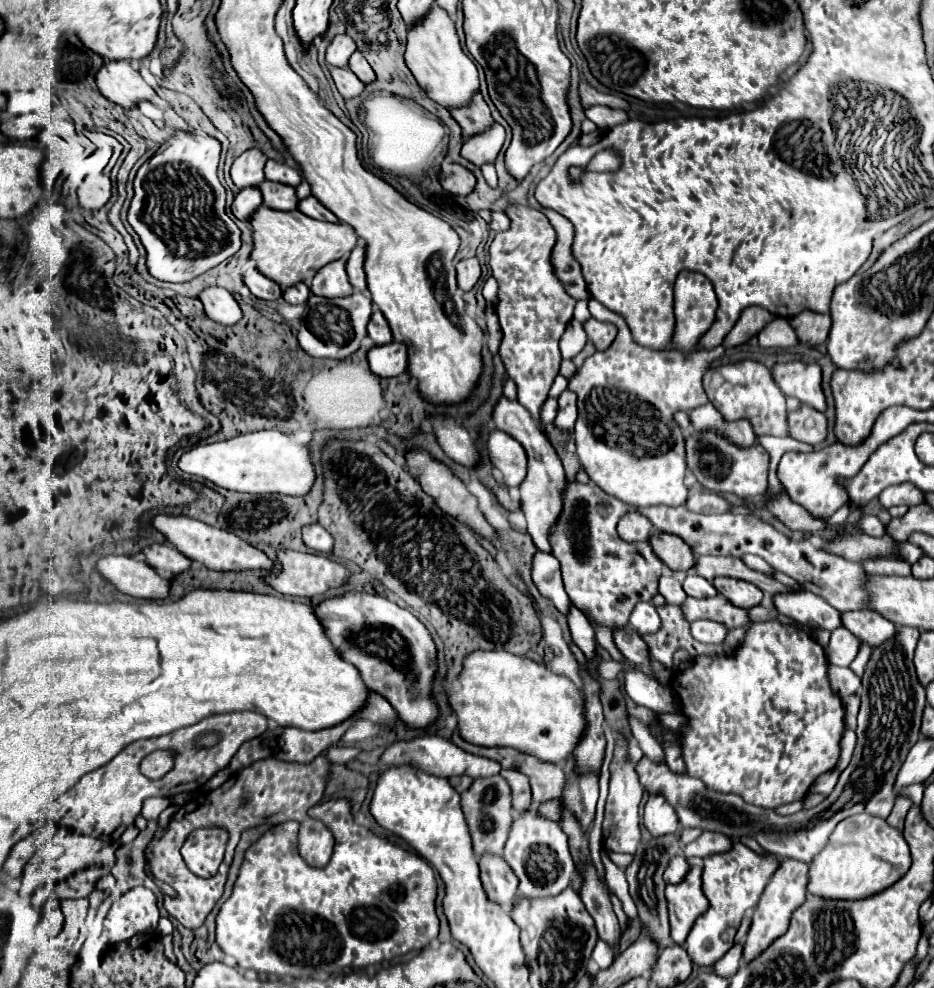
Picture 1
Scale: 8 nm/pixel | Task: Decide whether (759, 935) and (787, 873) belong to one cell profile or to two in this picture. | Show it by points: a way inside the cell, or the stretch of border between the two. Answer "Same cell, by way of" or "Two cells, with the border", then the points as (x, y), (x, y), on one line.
Same cell, by way of (775, 904)

